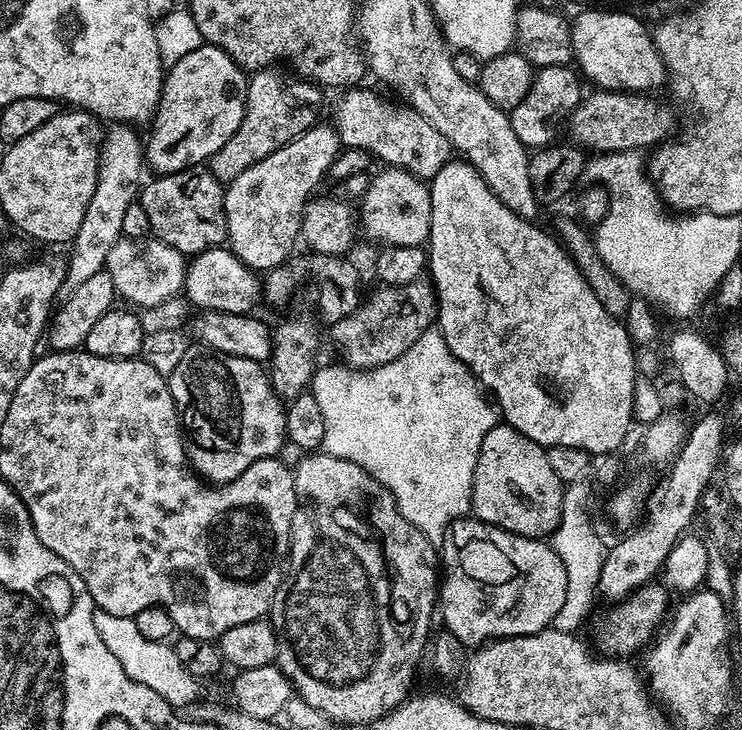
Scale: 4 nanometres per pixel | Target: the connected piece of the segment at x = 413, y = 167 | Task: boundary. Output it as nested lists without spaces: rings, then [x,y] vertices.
[[[353,86],[341,91],[336,100],[336,109],[332,112],[331,123],[336,129],[341,145],[348,148],[372,148],[376,156],[381,156],[385,165],[401,168],[421,180],[431,181],[442,166],[453,159],[454,149],[447,138],[438,134],[422,114],[403,103],[392,105],[383,100],[376,92],[365,86]]]

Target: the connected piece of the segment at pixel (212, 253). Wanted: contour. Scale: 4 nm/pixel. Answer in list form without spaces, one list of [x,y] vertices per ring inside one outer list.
[[[227,247],[207,248],[187,261],[184,270],[184,291],[197,309],[205,312],[225,312],[226,314],[248,314],[256,303],[262,300],[262,280],[248,268]]]

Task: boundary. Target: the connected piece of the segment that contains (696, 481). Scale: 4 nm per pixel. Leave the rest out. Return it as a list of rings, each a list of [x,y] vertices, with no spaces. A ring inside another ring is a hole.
[[[708,412],[696,425],[687,429],[687,436],[684,444],[676,453],[674,459],[667,465],[668,473],[651,486],[647,493],[646,511],[643,513],[642,519],[624,536],[616,545],[609,547],[604,553],[604,561],[602,562],[602,572],[600,574],[600,584],[598,587],[599,595],[605,596],[608,602],[624,600],[630,593],[637,592],[643,584],[655,581],[658,573],[663,569],[670,554],[671,548],[680,540],[681,536],[689,531],[688,528],[692,524],[692,519],[697,519],[698,509],[700,506],[700,496],[704,489],[713,483],[712,475],[717,475],[718,469],[722,464],[722,453],[726,448],[726,440],[724,444],[724,420],[716,412]]]

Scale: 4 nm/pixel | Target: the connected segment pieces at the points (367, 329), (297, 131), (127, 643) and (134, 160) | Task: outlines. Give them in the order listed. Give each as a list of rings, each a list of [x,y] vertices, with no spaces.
[[[384,286],[377,289],[369,300],[367,297],[349,316],[331,325],[332,340],[340,351],[339,359],[353,370],[377,368],[406,354],[406,350],[410,350],[410,346],[414,346],[414,342],[418,342],[420,335],[433,327],[436,320],[436,306],[432,302],[421,308],[396,308],[392,316],[387,316],[388,308],[384,305],[384,299],[387,298],[389,289]]]
[[[256,70],[249,75],[242,122],[238,130],[234,130],[230,142],[226,142],[210,161],[214,178],[221,182],[238,178],[242,170],[250,170],[254,162],[262,162],[262,158],[274,154],[274,150],[286,146],[317,123],[321,89],[303,78],[283,76],[276,71],[280,70]]]
[[[95,607],[92,612],[94,626],[97,627],[98,634],[101,635],[102,642],[106,648],[122,664],[126,674],[134,681],[149,686],[156,694],[160,694],[166,699],[172,708],[180,709],[182,706],[197,703],[201,697],[201,683],[196,676],[190,674],[182,662],[179,661],[176,649],[173,645],[161,640],[146,639],[138,630],[138,626],[133,617],[112,615],[109,611]]]
[[[116,122],[109,128],[111,129],[107,129],[101,139],[98,182],[94,188],[94,195],[86,206],[85,217],[82,218],[78,234],[71,240],[68,248],[70,262],[67,261],[65,265],[65,276],[56,292],[59,303],[64,303],[70,298],[91,275],[105,269],[105,260],[109,256],[111,246],[122,238],[123,215],[126,214],[127,207],[135,203],[140,192],[142,170],[144,171],[143,141],[141,137],[139,140],[134,132],[136,130],[127,123]]]

